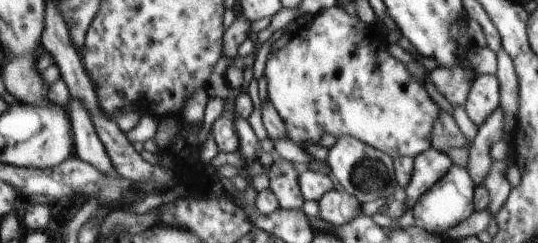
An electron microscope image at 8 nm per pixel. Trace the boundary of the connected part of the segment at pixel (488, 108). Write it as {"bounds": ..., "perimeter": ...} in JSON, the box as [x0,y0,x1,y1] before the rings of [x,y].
{"bounds":[466,75,500,126],"perimeter":[[[480,75],[471,84],[467,99],[466,113],[469,119],[480,126],[500,105],[499,82],[495,75]]]}

